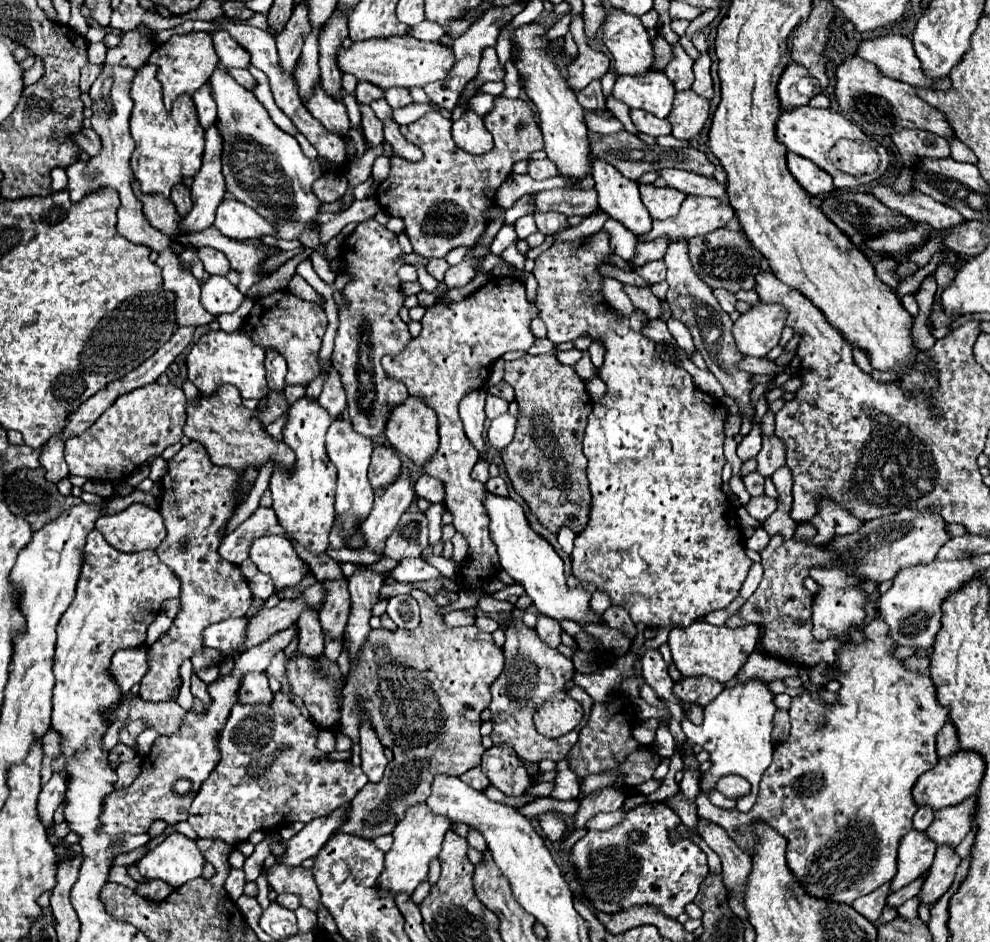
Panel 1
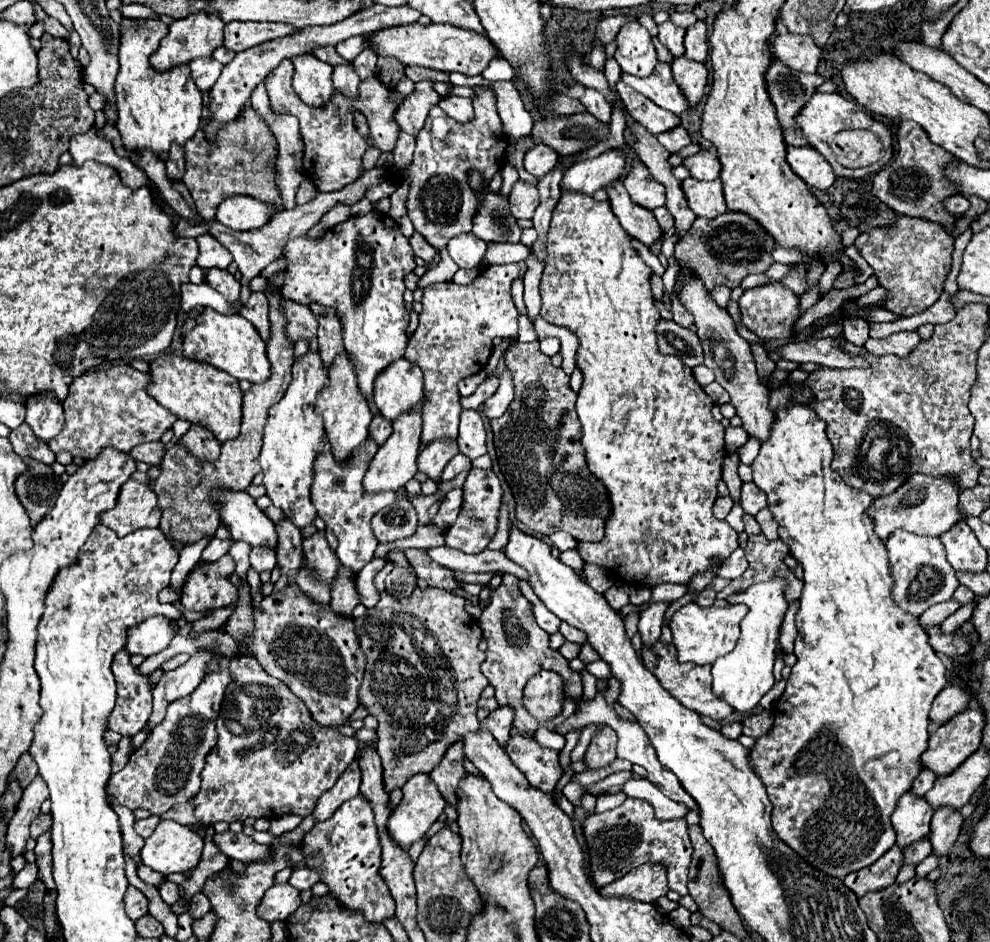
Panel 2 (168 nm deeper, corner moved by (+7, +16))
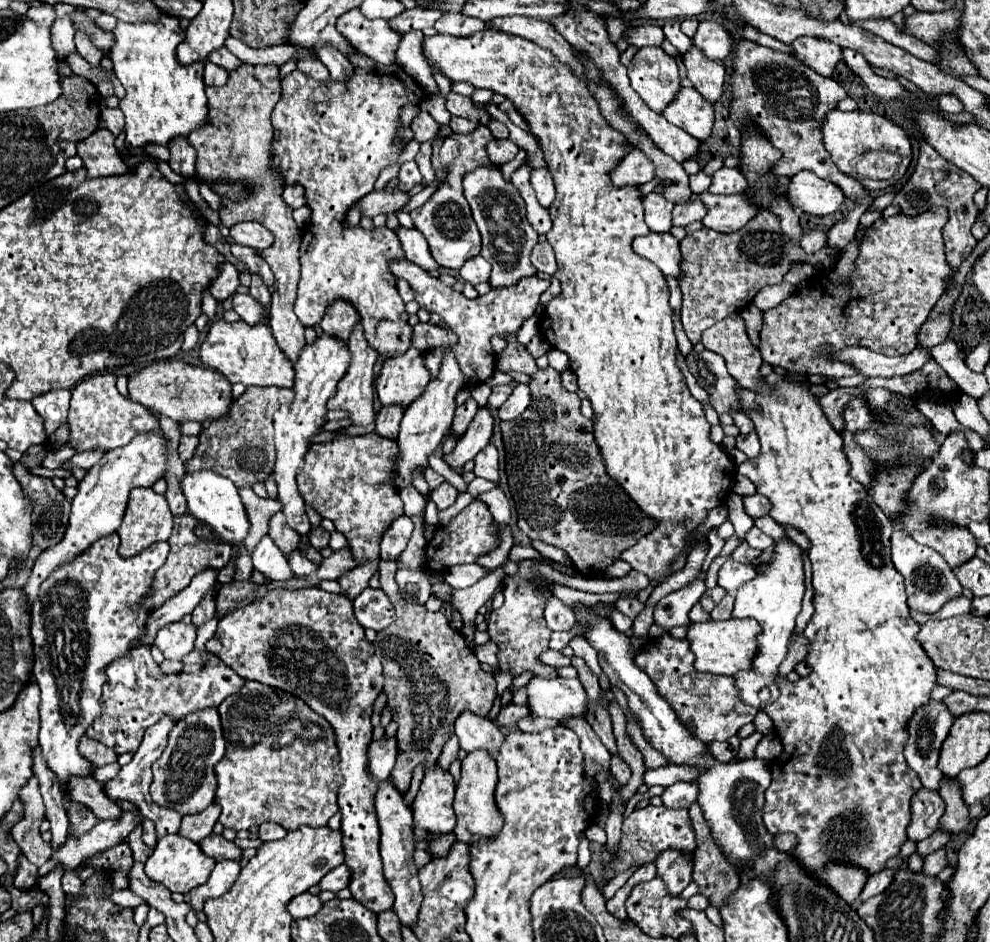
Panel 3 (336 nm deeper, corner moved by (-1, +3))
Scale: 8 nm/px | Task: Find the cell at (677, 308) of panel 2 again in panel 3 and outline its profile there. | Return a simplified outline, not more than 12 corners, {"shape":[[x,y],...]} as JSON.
{"shape":[[758,211],[740,231],[680,241],[692,345],[780,283],[800,247]]}

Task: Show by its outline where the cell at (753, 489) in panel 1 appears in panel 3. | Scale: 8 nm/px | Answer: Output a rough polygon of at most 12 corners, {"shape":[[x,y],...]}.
{"shape":[[736,475],[732,491],[738,495],[756,493],[756,485],[742,475]]}

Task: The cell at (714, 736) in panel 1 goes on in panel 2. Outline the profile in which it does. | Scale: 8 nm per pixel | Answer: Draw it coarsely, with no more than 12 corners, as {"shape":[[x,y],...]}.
{"shape":[[786,582],[726,599],[750,608],[712,664],[714,694],[748,714],[774,684]]}

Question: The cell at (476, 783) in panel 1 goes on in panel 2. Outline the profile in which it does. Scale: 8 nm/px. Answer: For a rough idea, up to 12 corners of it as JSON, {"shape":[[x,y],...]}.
{"shape":[[454,742],[446,750],[430,778],[442,796],[456,806],[454,788],[462,774],[462,744]]}

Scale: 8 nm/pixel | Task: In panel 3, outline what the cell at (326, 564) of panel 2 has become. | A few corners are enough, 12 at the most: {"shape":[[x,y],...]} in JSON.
{"shape":[[322,527],[310,533],[316,551],[326,549],[330,533]]}

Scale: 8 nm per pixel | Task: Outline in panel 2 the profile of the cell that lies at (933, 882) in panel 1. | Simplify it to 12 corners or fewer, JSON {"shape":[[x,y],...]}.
{"shape":[[934,812],[928,838],[938,856],[950,852],[964,816]]}

